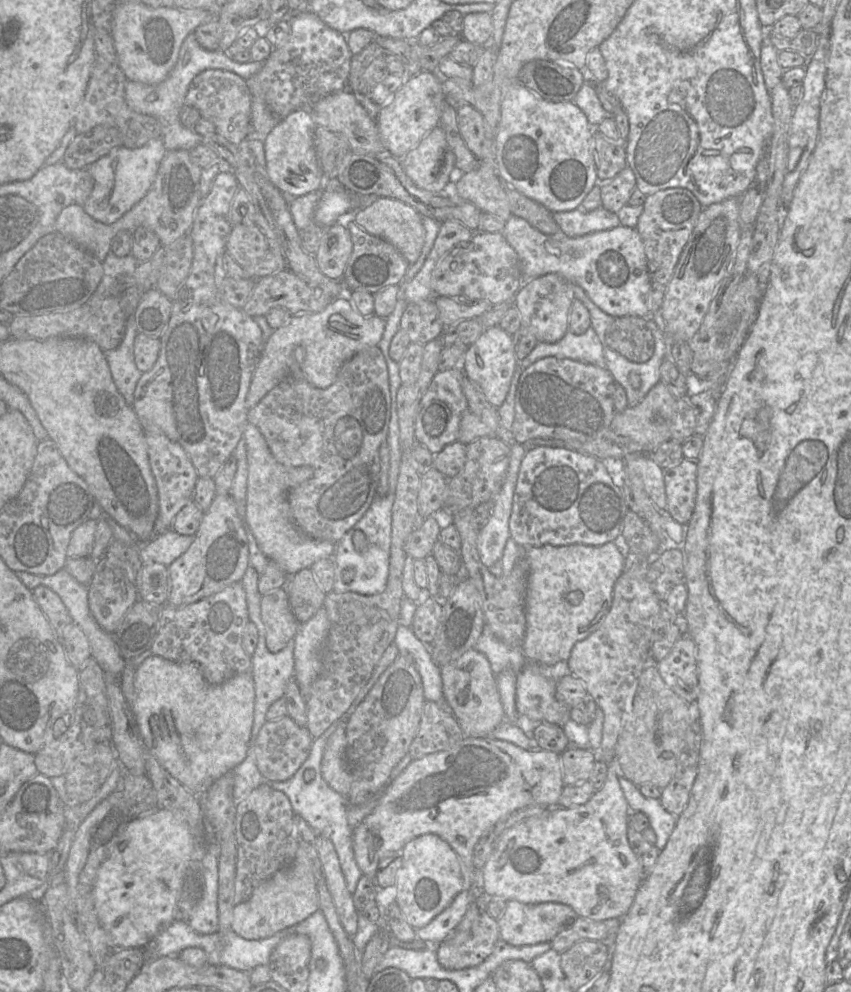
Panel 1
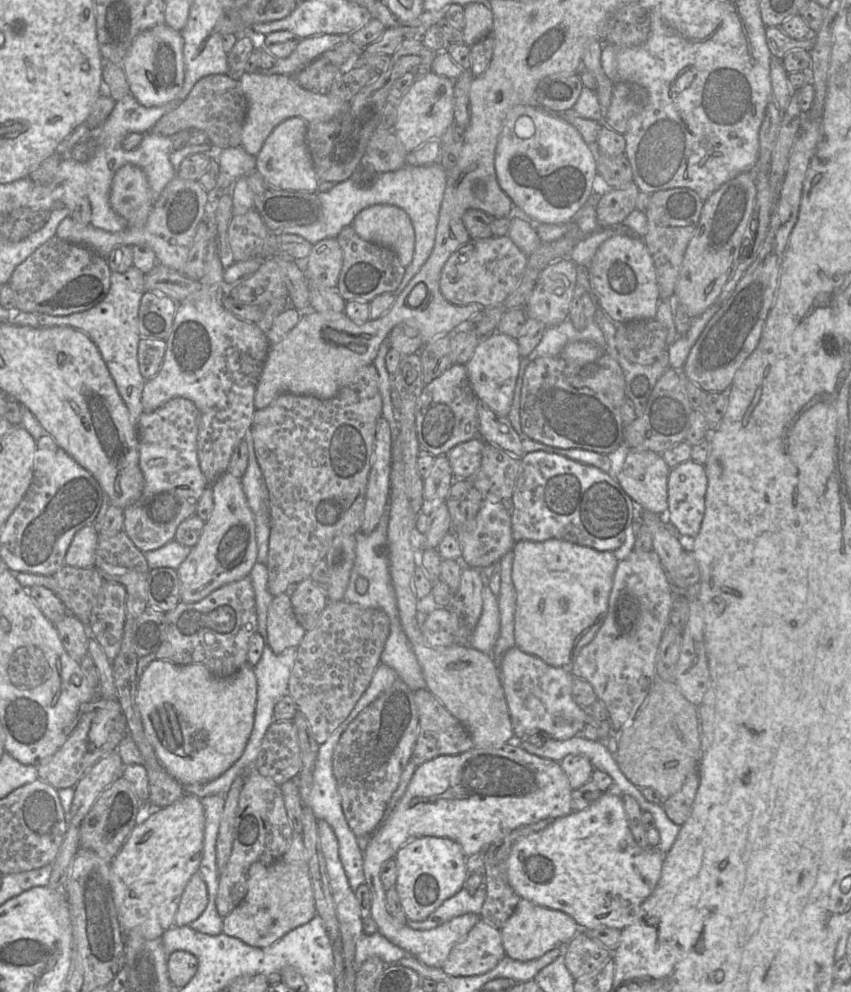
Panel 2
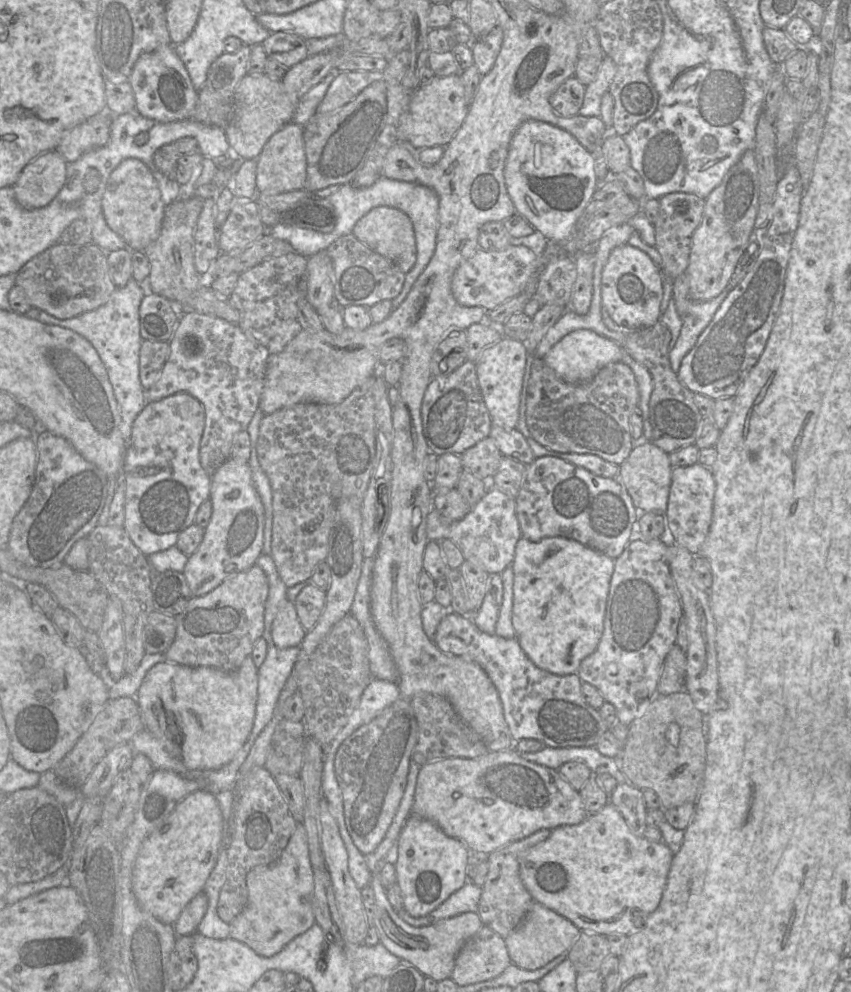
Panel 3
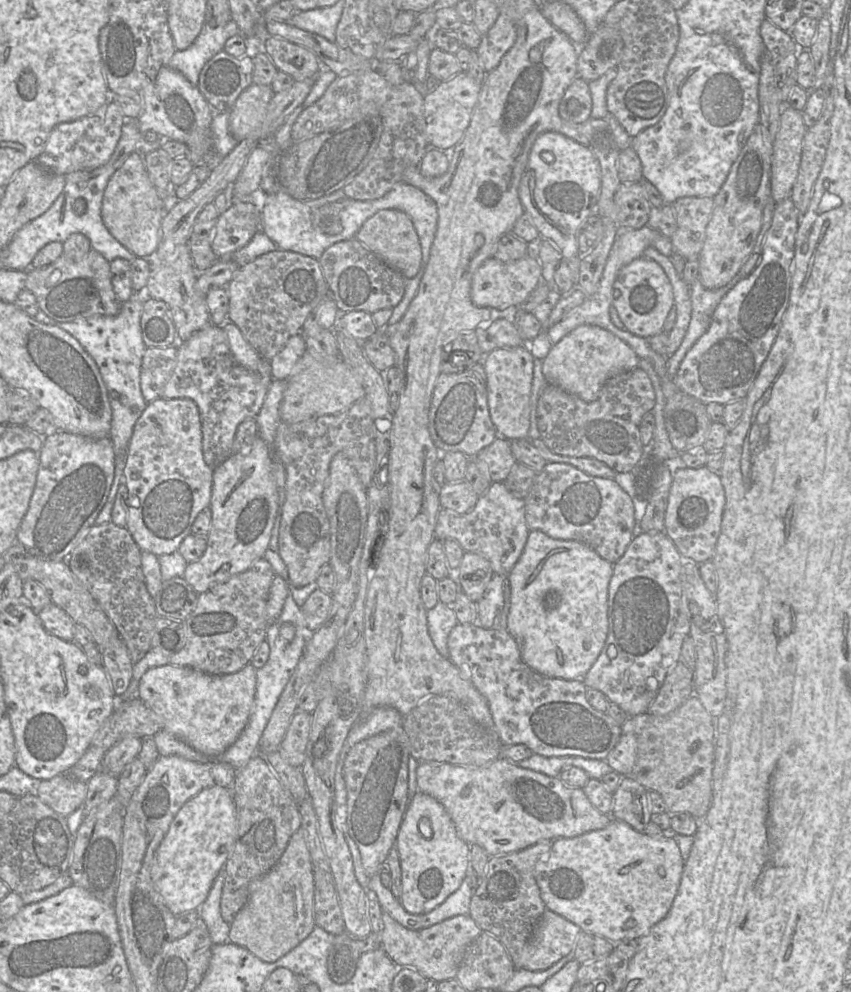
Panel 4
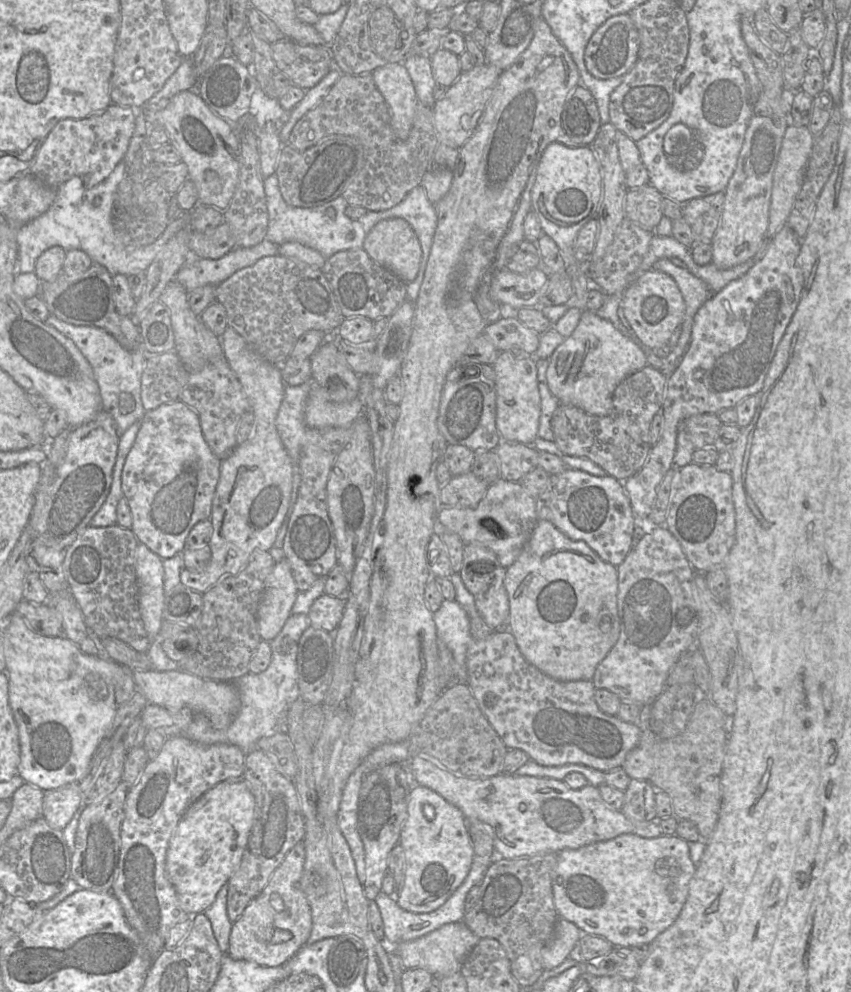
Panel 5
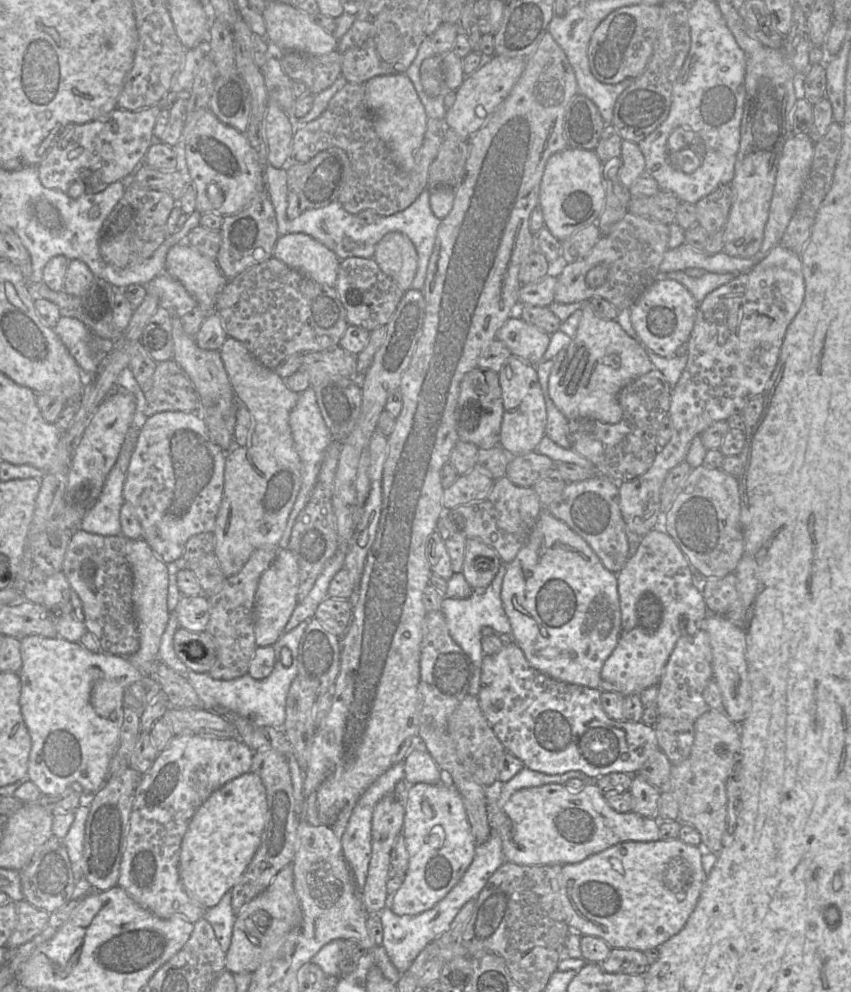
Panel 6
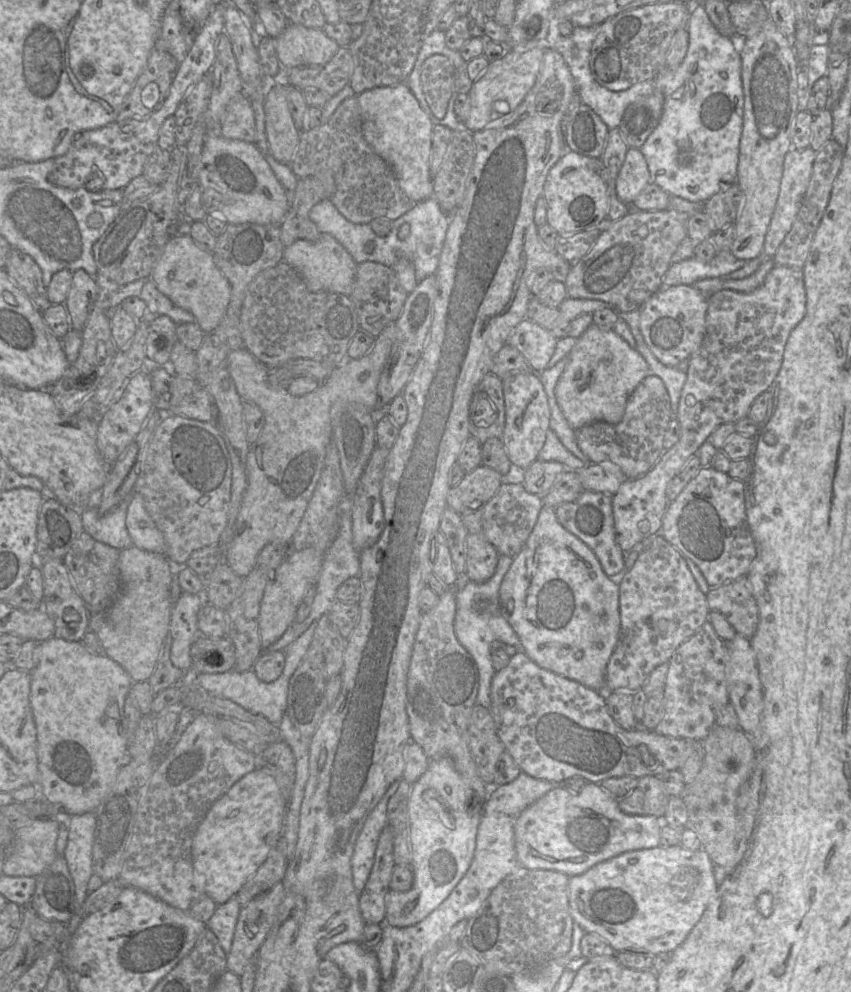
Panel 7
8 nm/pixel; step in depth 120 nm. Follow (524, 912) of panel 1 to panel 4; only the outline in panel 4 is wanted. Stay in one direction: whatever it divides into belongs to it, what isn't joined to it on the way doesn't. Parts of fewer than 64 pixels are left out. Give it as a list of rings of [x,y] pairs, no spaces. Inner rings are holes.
[[[546,909],[537,923],[531,939],[521,953],[521,966],[530,971],[546,970],[560,959],[572,955],[581,928],[563,916]]]

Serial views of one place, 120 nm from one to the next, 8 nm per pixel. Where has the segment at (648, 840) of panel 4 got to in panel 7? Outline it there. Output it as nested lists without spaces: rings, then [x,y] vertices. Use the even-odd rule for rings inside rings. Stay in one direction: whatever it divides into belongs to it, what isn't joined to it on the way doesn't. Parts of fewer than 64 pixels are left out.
[[[681,844],[623,852],[580,875],[570,876],[568,884],[572,918],[585,932],[598,934],[615,952],[633,950],[652,954],[671,954],[684,942],[715,898],[718,887],[709,854],[702,848],[690,850]]]

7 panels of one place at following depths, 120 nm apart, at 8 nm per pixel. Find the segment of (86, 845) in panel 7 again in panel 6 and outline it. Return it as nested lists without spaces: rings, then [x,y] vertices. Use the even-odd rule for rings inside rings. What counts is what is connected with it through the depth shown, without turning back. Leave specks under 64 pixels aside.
[[[79,806],[74,813],[74,821],[64,837],[63,844],[65,845],[74,875],[75,884],[80,879],[84,878],[83,872],[83,848],[85,824],[90,808],[88,806]]]

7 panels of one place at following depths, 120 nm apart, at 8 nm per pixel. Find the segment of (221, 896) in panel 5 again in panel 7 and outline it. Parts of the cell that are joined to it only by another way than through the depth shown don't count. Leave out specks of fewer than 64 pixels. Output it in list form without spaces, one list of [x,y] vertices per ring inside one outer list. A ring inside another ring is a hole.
[[[235,894],[227,902],[218,905],[214,914],[207,922],[207,927],[218,938],[220,945],[227,954],[232,948],[235,928],[241,908],[238,896]]]

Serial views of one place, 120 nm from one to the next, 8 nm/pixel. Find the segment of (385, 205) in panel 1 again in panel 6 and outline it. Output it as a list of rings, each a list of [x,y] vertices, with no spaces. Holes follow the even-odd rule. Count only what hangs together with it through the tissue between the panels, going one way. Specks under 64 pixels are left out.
[[[399,232],[387,233],[376,244],[373,259],[403,292],[411,288],[418,269],[418,255],[406,235]]]

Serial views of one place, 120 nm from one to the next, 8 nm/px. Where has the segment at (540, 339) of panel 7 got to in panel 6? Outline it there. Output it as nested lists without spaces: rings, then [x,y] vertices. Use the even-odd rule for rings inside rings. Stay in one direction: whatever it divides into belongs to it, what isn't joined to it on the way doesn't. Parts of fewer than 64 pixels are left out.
[[[519,316],[510,317],[498,330],[496,339],[502,341],[512,355],[537,365],[550,343],[550,334],[528,323]]]

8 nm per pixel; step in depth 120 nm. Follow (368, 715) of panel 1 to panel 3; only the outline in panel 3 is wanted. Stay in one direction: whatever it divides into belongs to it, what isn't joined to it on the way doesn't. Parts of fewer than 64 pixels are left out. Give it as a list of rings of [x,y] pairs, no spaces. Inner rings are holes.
[[[401,696],[369,723],[356,729],[338,747],[334,768],[343,795],[345,824],[363,855],[377,848],[392,823],[405,791],[417,739],[414,710],[410,700]]]

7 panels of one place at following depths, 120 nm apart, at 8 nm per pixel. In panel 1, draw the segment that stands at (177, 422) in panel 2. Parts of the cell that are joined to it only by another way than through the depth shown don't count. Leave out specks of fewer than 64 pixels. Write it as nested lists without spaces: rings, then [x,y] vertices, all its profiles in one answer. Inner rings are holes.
[[[146,432],[145,441],[158,495],[158,514],[153,526],[153,536],[155,536],[171,529],[177,513],[193,501],[198,475],[189,456],[177,442],[170,440],[161,432]]]

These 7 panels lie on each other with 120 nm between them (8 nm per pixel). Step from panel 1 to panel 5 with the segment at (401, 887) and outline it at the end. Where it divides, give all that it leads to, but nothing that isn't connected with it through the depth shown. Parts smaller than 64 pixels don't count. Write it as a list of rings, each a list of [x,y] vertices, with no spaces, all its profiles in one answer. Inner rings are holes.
[[[418,785],[410,789],[407,804],[407,818],[400,832],[399,844],[405,855],[404,881],[398,892],[397,904],[412,913],[430,913],[443,905],[467,877],[475,857],[472,838],[468,830],[468,820],[463,812],[448,802],[432,789]],[[429,804],[434,808],[435,816],[427,820],[423,814],[423,806]]]

